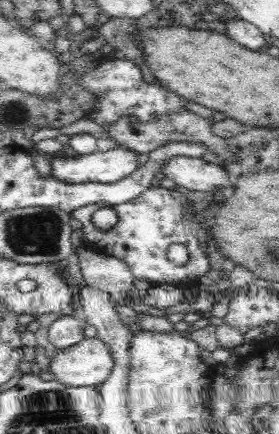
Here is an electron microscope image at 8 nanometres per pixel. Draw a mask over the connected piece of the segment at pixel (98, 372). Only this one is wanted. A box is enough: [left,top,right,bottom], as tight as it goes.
[49,336,113,387]

